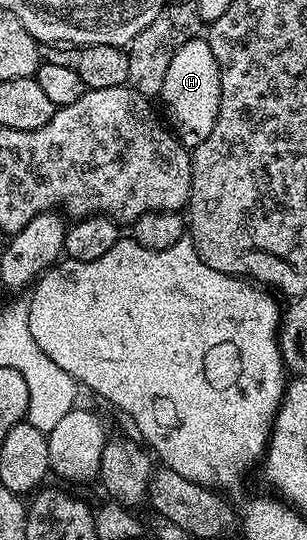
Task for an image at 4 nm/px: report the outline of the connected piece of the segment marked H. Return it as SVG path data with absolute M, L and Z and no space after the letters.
M197 37L179 47L166 71L160 97L166 105L169 126L184 147L194 149L210 135L220 108L221 77L207 38Z

